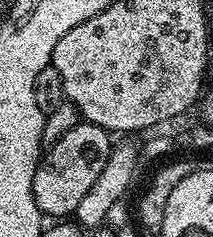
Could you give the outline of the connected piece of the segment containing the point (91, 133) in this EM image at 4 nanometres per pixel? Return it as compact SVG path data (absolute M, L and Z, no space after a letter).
M80 121L61 140L46 147L39 159L39 166L33 176L33 196L37 200L40 214L52 219L63 220L74 215L77 204L85 197L85 192L97 184L97 176L101 176L101 168L105 168L107 158L113 149L112 135L91 122Z

